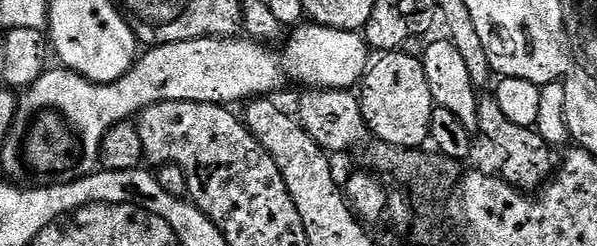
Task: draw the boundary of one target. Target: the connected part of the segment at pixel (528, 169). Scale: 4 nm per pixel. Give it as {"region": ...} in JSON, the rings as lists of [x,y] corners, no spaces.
{"region":[[[488,93],[488,96],[483,96],[480,99],[478,125],[480,126],[479,134],[485,135],[504,154],[498,174],[512,187],[518,187],[525,193],[532,193],[543,187],[545,182],[552,178],[554,174],[554,163],[552,167],[553,144],[546,142],[535,127],[514,125],[514,121],[510,121],[510,117],[506,117],[506,113],[502,113],[495,94]]]}

